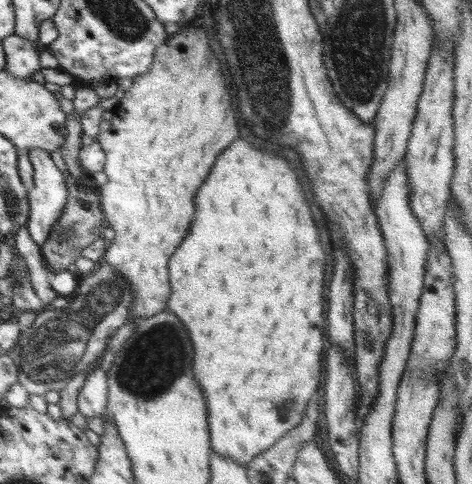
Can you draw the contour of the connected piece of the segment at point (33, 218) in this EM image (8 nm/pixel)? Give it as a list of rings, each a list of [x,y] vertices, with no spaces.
[[[32,148],[27,150],[28,160],[33,167],[33,182],[34,187],[28,190],[28,202],[30,216],[28,217],[27,230],[31,241],[36,245],[45,244],[48,239],[48,233],[52,229],[52,225],[60,220],[62,209],[66,204],[67,185],[65,184],[66,174],[62,173],[56,164],[52,161],[52,157],[46,150],[40,148]]]

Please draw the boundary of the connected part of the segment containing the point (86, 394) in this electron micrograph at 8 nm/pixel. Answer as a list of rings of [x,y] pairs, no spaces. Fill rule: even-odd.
[[[100,367],[87,373],[83,388],[78,393],[78,412],[88,417],[104,416],[107,410],[107,372]]]

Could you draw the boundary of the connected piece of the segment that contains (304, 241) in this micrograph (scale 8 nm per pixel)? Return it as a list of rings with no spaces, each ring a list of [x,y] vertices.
[[[240,138],[234,140],[220,156],[214,168],[210,170],[210,176],[196,191],[194,196],[194,220],[190,226],[188,236],[182,240],[174,255],[170,257],[168,264],[169,283],[171,294],[167,300],[167,308],[176,314],[192,334],[194,340],[194,376],[202,384],[206,392],[208,402],[208,422],[210,422],[211,451],[220,455],[228,455],[234,461],[238,461],[244,467],[264,451],[268,450],[277,440],[280,440],[287,432],[300,424],[304,418],[304,412],[308,408],[308,402],[320,386],[320,374],[322,374],[322,348],[324,348],[324,274],[326,268],[326,254],[320,243],[318,228],[314,224],[312,211],[308,206],[307,196],[304,198],[300,188],[300,178],[294,174],[294,166],[284,160],[278,154],[264,152],[256,146],[252,146],[248,140]]]

